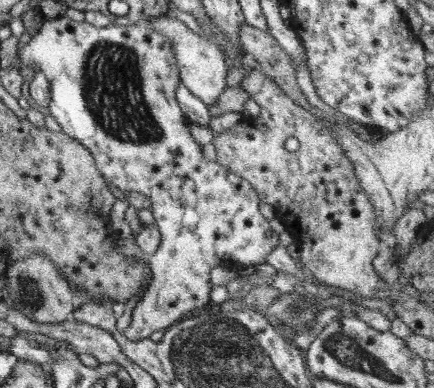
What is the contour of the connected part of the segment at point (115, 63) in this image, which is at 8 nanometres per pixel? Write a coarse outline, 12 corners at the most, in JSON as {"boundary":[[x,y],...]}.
{"boundary":[[43,19],[16,52],[160,244],[120,340],[210,304],[279,236],[205,160],[148,21]]}

